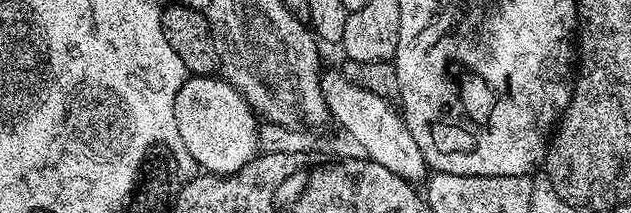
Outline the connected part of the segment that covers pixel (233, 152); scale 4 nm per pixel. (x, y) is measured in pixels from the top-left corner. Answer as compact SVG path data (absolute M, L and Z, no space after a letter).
M192 75L176 96L176 122L182 143L193 162L212 175L237 173L258 153L258 117L227 80Z

